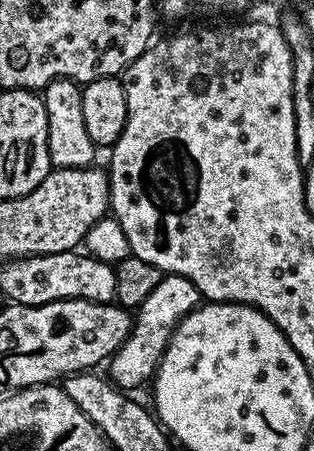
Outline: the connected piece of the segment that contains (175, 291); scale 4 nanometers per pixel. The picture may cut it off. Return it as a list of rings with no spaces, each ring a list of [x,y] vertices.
[[[170,274],[161,277],[158,286],[146,296],[146,301],[142,301],[139,307],[135,308],[132,334],[113,353],[107,364],[107,367],[109,366],[107,374],[112,382],[121,389],[140,387],[144,382],[147,384],[155,376],[156,366],[166,353],[166,345],[170,341],[174,329],[195,307],[199,307],[201,302],[202,296],[199,289],[186,277]]]

